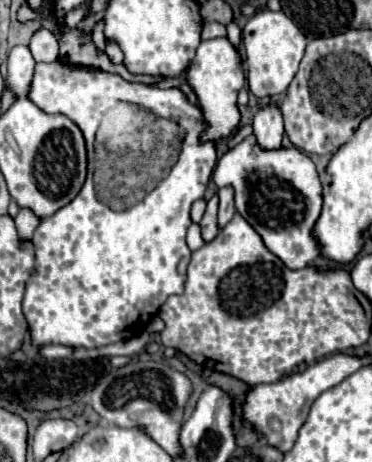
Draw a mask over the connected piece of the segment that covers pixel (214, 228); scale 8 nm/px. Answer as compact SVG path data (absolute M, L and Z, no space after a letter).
M213 196L207 202L207 210L205 210L205 216L201 220L201 232L203 232L203 240L205 242L211 242L217 236L217 232L219 232L219 226L217 226L217 204L219 204L219 198Z

